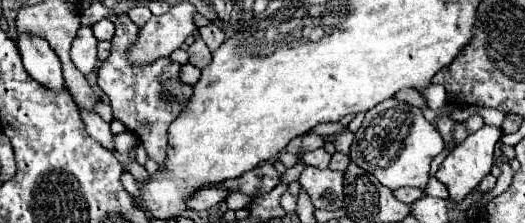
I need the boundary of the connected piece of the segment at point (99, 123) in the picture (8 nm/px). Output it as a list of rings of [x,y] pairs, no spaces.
[[[80,110],[80,116],[82,116],[82,122],[86,124],[88,134],[94,140],[98,140],[104,148],[114,150],[114,146],[112,146],[112,132],[110,132],[108,122],[104,122],[96,112],[88,112],[88,110]]]

